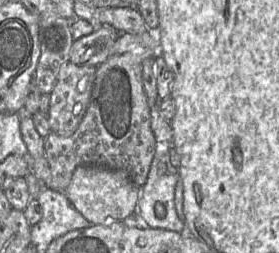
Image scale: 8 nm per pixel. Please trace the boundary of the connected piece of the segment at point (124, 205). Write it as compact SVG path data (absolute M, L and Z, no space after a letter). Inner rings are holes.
M82 165L77 167L65 190L71 205L91 224L109 221L123 221L138 209L140 187L136 186L127 174L102 166Z

